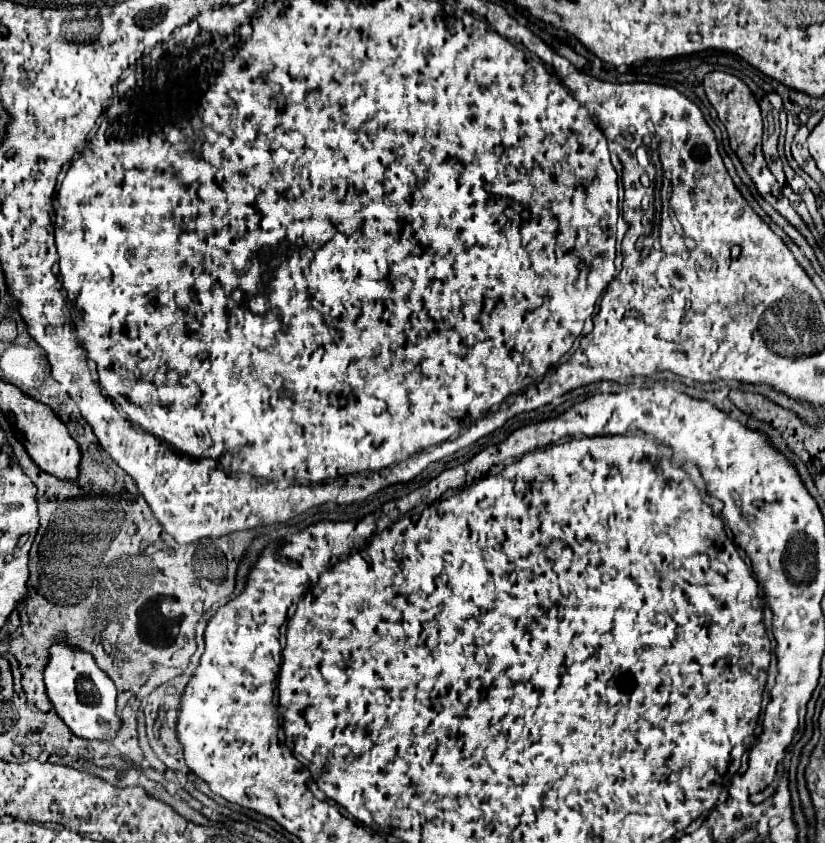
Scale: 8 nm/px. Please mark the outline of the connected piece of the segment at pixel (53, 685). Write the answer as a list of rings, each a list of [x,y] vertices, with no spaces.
[[[60,634],[56,642],[48,648],[50,660],[44,668],[44,684],[48,698],[66,722],[66,726],[80,738],[86,740],[112,740],[120,728],[120,716],[116,714],[116,686],[114,682],[98,668],[94,656],[80,650],[78,646],[68,644],[66,634]]]

